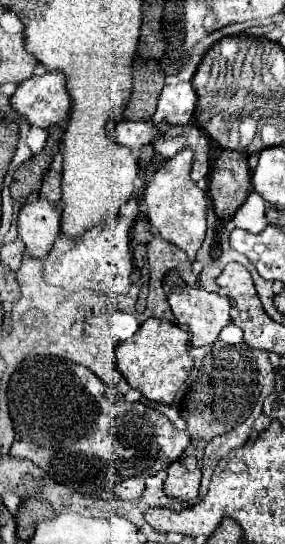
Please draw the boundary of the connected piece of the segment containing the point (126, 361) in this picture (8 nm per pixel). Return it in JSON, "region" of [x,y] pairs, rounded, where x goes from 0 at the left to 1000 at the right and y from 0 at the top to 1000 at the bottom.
{"region":[[[519,585],[498,592],[484,610],[428,629],[407,643],[414,676],[435,688],[442,702],[498,721],[505,732],[596,743],[681,676],[681,662],[660,654],[660,614],[604,592],[575,592],[554,585]]]}

